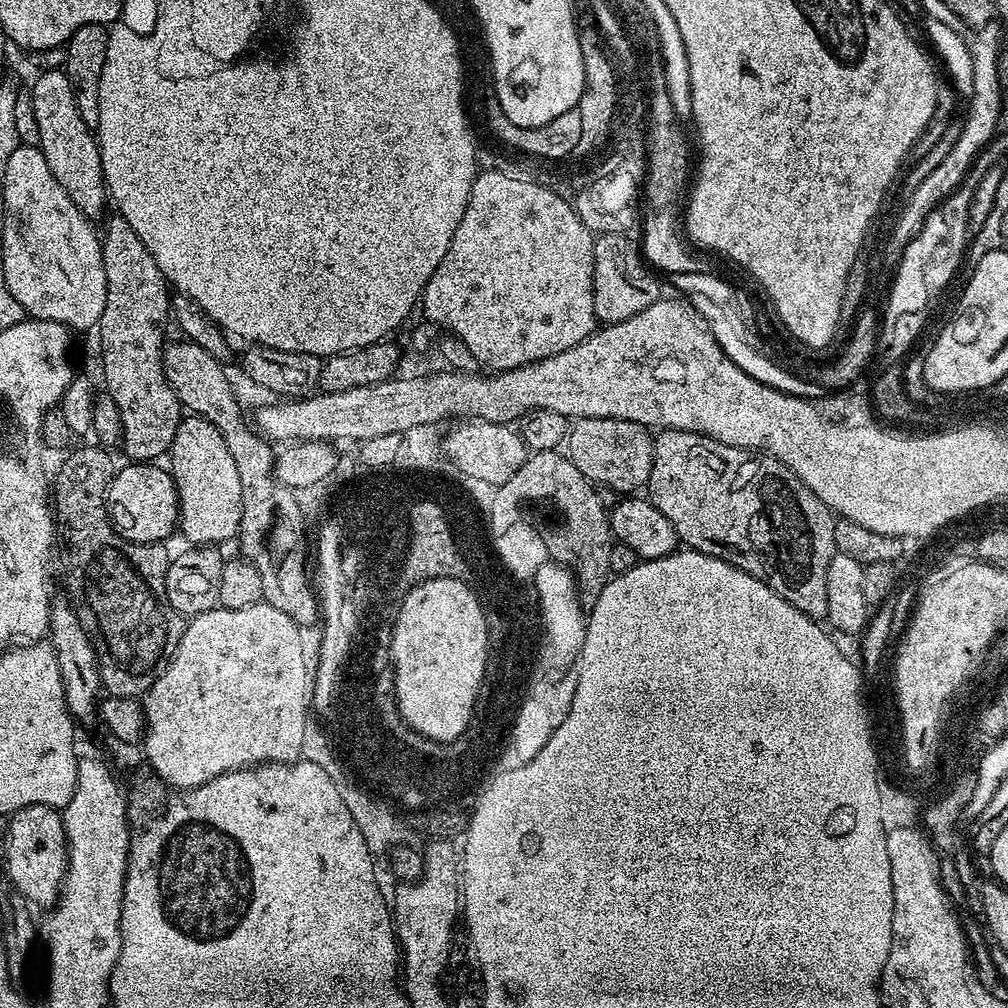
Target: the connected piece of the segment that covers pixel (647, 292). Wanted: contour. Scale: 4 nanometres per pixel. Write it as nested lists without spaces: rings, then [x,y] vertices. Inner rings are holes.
[[[601,232],[595,237],[594,246],[594,310],[601,325],[617,324],[626,318],[634,318],[646,306],[661,299],[660,284],[655,280],[653,269],[646,263],[643,255],[632,245],[627,236]]]

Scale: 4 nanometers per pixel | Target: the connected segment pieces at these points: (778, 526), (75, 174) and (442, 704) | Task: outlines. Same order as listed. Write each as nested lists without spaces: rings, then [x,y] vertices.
[[[665,428],[657,431],[652,441],[652,469],[646,496],[670,518],[681,545],[730,562],[730,566],[758,578],[811,620],[820,622],[827,617],[830,602],[826,602],[826,570],[830,570],[830,558],[837,554],[834,542],[837,517],[780,460],[747,448],[726,446],[697,432]]]
[[[41,71],[37,76],[37,80],[30,85],[30,91],[34,118],[38,122],[40,153],[46,158],[46,166],[50,166],[50,174],[54,174],[62,190],[70,194],[70,202],[74,202],[74,206],[78,206],[78,210],[82,210],[89,220],[99,221],[105,215],[104,207],[110,204],[108,187],[104,185],[100,145],[96,143],[93,129],[88,128],[86,122],[82,122],[82,114],[78,114],[67,72]]]
[[[416,585],[404,596],[392,626],[399,665],[403,717],[426,738],[449,742],[468,719],[469,704],[484,661],[484,622],[464,588]]]

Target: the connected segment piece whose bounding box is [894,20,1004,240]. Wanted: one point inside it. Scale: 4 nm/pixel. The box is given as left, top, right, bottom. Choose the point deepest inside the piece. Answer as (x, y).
(978, 129)

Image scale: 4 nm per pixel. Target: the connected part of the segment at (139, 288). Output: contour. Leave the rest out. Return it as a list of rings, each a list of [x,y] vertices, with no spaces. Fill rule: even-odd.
[[[118,214],[109,215],[103,221],[102,262],[106,270],[106,306],[102,310],[102,318],[98,325],[100,332],[100,360],[104,363],[104,384],[106,394],[114,398],[120,415],[122,429],[122,449],[132,462],[156,462],[160,455],[167,453],[174,442],[174,434],[178,430],[182,419],[182,405],[180,399],[174,394],[170,382],[166,382],[166,374],[162,366],[164,357],[164,323],[170,320],[170,285],[158,270],[158,262],[142,246],[142,238],[134,234],[130,222]]]

